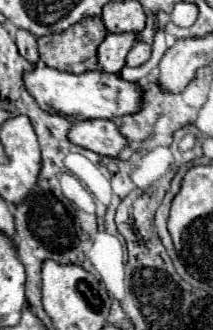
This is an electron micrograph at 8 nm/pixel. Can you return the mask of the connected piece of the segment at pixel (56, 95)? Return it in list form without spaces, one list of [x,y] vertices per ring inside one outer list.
[[[36,66],[34,70],[24,74],[24,84],[30,96],[38,102],[38,106],[50,114],[60,114],[68,120],[94,120],[94,118],[118,118],[126,112],[134,112],[138,108],[138,100],[142,100],[142,88],[138,84],[122,80],[118,74],[106,74],[106,72],[84,72],[80,76],[70,72],[60,72],[56,68],[48,66]]]

